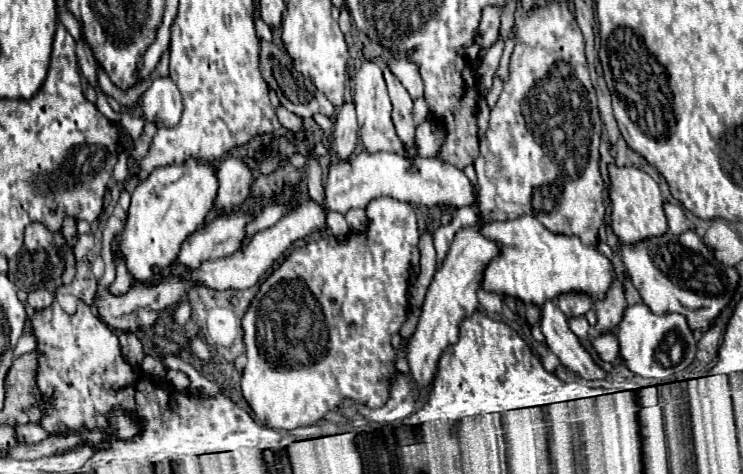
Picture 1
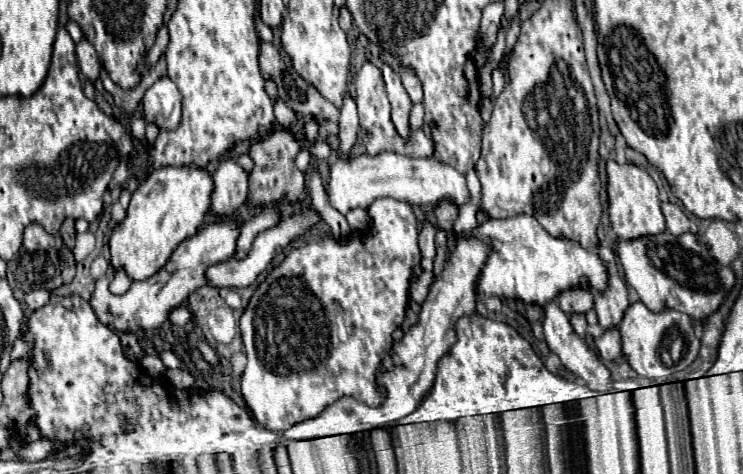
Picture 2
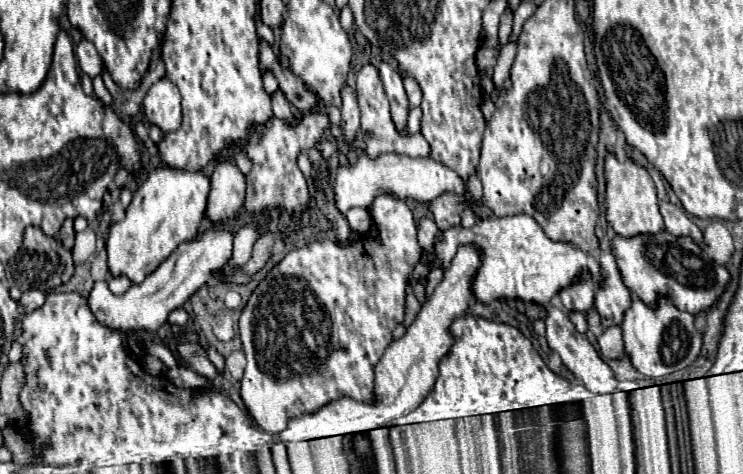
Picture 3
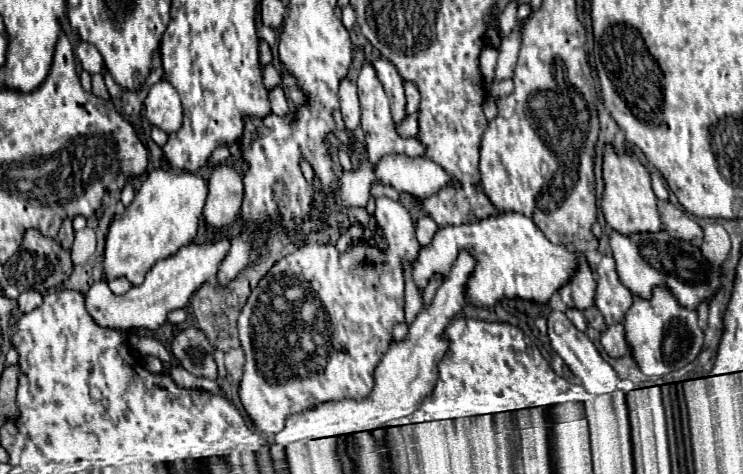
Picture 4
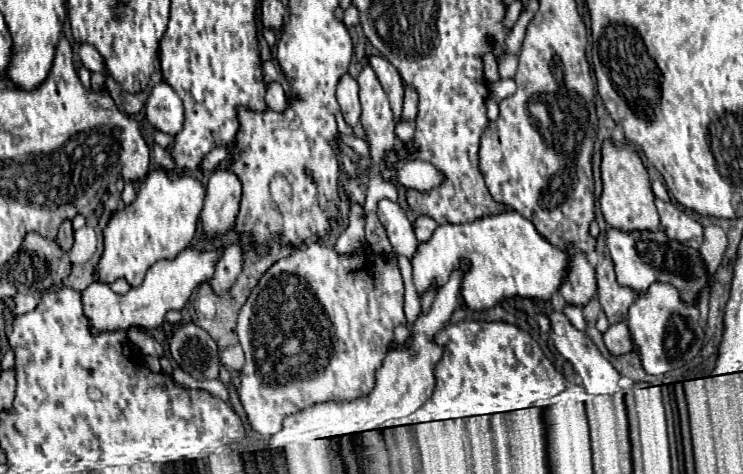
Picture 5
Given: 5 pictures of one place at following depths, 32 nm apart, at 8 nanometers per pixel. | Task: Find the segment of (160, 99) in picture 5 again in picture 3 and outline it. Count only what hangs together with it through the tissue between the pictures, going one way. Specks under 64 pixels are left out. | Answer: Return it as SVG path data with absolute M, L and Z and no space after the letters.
M168 78L158 80L148 90L144 98L144 114L150 124L156 124L164 132L174 132L180 128L180 92Z

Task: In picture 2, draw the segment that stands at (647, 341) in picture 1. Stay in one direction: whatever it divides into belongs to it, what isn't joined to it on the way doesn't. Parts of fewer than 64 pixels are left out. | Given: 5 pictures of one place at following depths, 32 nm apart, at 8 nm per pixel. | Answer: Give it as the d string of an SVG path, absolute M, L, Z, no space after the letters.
M634 302L618 326L622 334L622 350L630 366L646 378L666 378L674 372L690 366L700 350L700 340L694 332L692 318L684 312L664 308L664 312L652 312L642 302Z

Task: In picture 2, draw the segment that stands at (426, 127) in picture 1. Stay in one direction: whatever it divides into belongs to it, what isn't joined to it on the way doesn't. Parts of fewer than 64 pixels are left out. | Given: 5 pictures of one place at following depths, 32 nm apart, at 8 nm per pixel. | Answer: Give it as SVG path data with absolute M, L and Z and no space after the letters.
M366 62L358 74L356 74L356 104L358 104L358 114L360 114L360 128L364 134L364 144L366 144L366 152L370 156L376 156L380 152L396 152L396 154L406 154L406 156L432 156L434 152L434 144L432 140L426 136L423 127L412 134L412 140L400 140L400 136L396 136L396 128L392 128L392 120L390 120L390 104L384 92L384 82L380 76L380 68L374 66L372 62Z

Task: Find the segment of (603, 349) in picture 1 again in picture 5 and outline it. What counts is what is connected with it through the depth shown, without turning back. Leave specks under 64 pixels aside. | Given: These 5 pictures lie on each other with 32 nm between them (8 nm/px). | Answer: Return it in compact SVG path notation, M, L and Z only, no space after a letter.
M626 322L612 324L612 326L604 332L604 342L606 342L608 350L610 350L612 354L616 354L616 356L634 350L634 344L632 344L632 338L630 338L628 324L626 324Z

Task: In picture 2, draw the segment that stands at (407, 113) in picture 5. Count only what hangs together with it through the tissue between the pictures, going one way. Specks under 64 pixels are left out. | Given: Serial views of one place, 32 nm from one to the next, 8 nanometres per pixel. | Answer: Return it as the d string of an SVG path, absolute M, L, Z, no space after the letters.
M400 64L400 66L396 66L394 70L400 74L402 84L404 84L404 88L406 88L406 92L408 92L408 96L410 96L412 104L422 102L422 84L420 84L420 80L412 74L412 70L410 70L410 68L406 68L406 66L402 66L402 64Z

